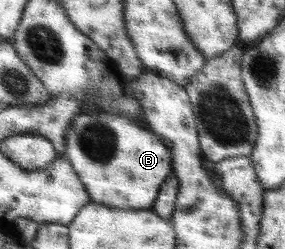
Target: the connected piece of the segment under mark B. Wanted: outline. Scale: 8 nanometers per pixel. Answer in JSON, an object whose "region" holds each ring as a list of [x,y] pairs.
{"region":[[[91,108],[74,117],[65,135],[64,157],[68,158],[74,172],[80,176],[91,202],[124,210],[149,210],[156,202],[160,186],[173,173],[171,149],[157,139],[150,129],[134,123],[126,115],[112,115],[106,111],[98,111],[100,115],[94,113],[96,111]]]}

